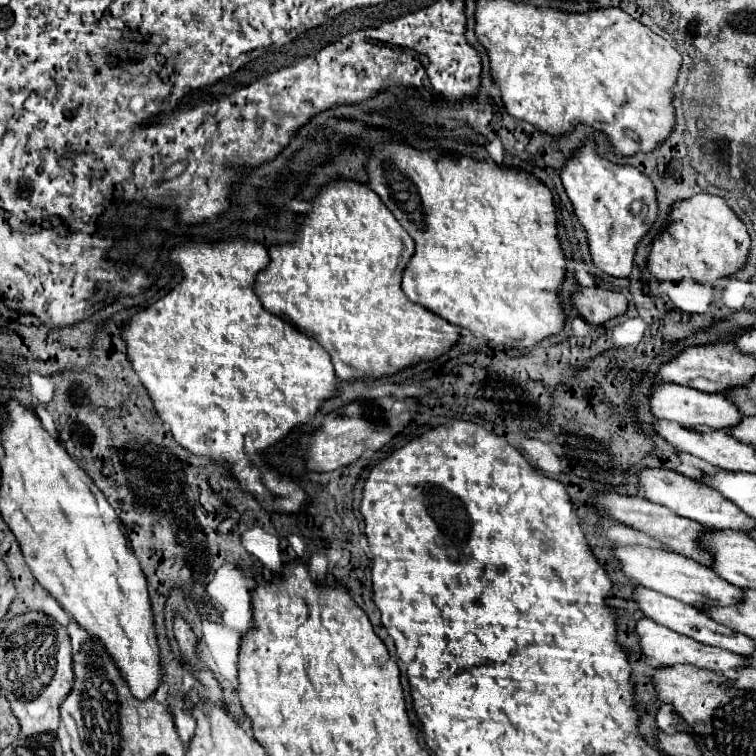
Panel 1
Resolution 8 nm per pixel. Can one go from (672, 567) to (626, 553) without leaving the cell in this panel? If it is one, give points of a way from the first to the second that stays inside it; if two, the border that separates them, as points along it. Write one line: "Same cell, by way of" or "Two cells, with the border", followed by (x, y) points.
Same cell, by way of (648, 570)

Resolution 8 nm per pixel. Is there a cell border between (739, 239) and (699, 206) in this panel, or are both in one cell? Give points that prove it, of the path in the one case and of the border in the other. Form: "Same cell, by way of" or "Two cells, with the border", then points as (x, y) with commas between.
Same cell, by way of (724, 216)

